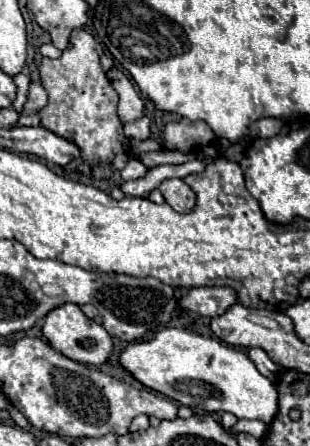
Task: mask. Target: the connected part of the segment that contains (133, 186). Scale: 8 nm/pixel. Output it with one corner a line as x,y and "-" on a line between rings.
189,160
185,164
179,164
179,166
155,166
155,168
149,168
147,174
139,180
129,180
129,182
123,182
119,188
127,194
127,196
137,196
137,198
147,198
157,186
159,182
167,180
167,178
185,178
187,174
193,174
193,172
201,172
205,168
205,164
201,160

